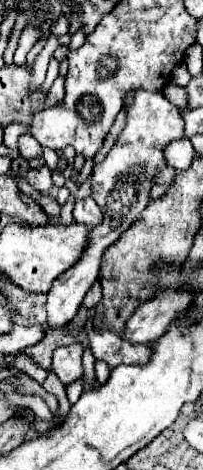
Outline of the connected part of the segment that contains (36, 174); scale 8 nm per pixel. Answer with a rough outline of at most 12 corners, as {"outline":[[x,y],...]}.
{"outline":[[42,165],[28,171],[26,181],[40,193],[54,187],[52,171]]}

